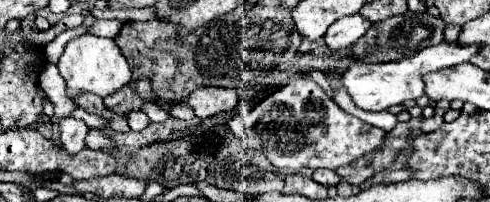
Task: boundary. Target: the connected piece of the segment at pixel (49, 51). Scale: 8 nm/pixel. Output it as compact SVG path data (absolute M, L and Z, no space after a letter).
M87 16L79 27L68 29L58 34L54 40L49 42L44 48L47 61L57 64L66 44L72 40L72 38L86 33L87 29L91 27L95 21L96 19L93 16Z

